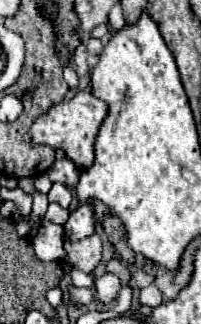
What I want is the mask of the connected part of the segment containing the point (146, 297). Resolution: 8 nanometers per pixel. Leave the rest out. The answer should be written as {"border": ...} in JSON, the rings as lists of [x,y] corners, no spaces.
{"border":[[[154,282],[148,284],[148,286],[144,286],[144,288],[140,290],[140,304],[150,306],[150,308],[156,308],[156,306],[162,304],[162,294],[160,294],[160,290],[156,288]]]}

